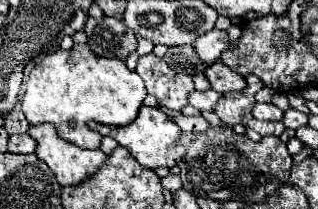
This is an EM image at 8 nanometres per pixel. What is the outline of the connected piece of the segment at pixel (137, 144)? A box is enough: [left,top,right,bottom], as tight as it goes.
[87,107,183,169]

